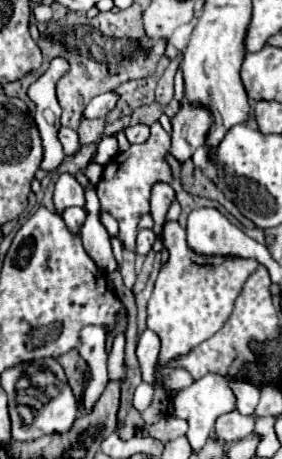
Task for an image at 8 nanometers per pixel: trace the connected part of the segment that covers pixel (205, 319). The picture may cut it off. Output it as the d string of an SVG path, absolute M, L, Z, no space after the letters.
M177 221L165 223L163 243L169 251L169 259L159 271L153 295L147 305L147 329L155 331L161 339L157 363L161 367L163 383L169 389L181 389L191 385L193 377L183 367L171 367L171 361L189 355L199 343L213 337L225 325L233 313L235 299L239 297L249 275L257 271L259 261L227 255L215 257L215 263L209 263L207 257L197 255L187 245L185 229Z

